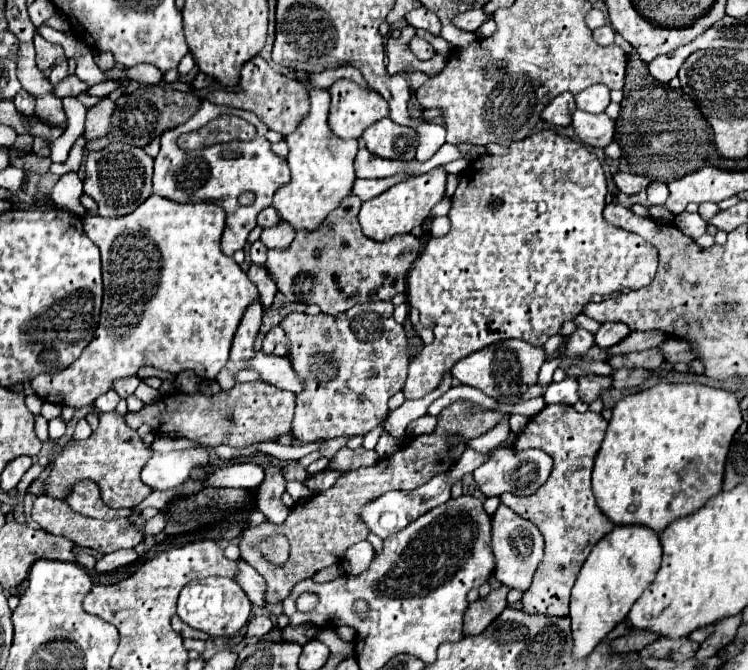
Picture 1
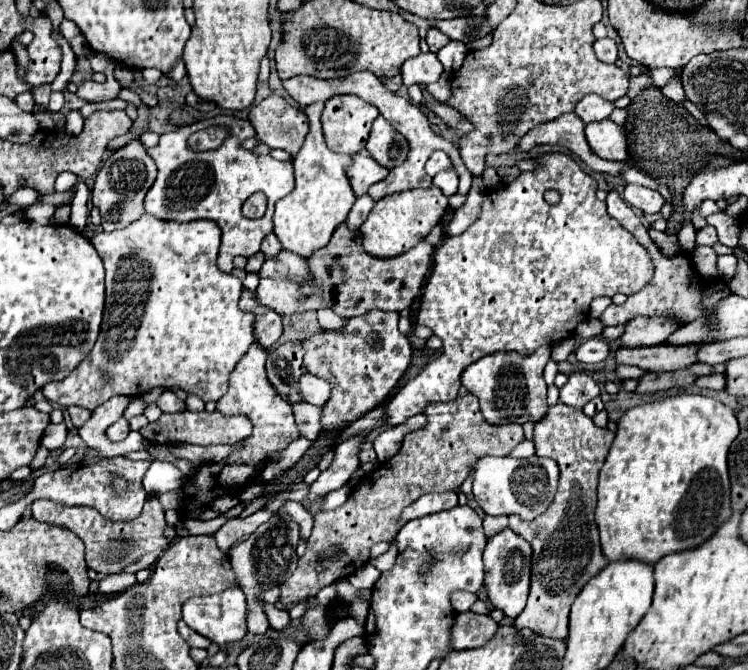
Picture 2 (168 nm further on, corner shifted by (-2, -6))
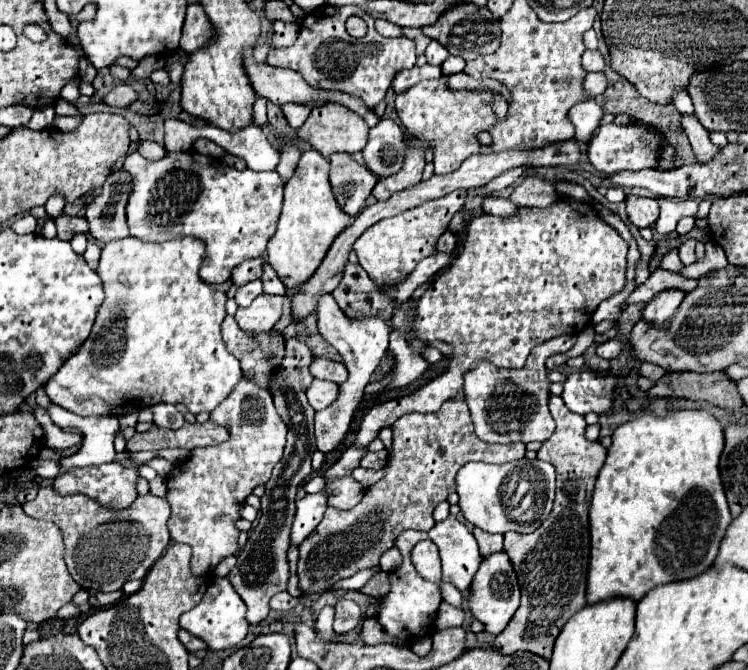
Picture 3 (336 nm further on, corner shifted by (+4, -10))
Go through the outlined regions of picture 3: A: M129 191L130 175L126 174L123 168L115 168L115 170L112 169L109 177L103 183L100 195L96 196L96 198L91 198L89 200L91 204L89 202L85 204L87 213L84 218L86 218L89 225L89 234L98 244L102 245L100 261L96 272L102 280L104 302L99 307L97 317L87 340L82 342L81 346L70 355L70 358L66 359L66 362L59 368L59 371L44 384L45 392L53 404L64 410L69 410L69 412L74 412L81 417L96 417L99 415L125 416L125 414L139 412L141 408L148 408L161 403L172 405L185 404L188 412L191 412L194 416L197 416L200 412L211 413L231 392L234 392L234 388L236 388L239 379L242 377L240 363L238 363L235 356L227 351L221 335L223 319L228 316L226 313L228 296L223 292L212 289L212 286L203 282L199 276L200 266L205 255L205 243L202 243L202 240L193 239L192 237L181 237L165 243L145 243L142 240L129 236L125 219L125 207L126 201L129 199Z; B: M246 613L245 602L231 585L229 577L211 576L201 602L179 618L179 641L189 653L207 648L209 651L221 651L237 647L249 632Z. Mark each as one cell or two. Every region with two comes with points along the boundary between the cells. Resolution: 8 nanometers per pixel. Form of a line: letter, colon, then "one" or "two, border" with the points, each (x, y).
A: two, border (129, 236), (112, 240), (102, 246)
B: two, border (180, 629), (190, 631), (208, 647)

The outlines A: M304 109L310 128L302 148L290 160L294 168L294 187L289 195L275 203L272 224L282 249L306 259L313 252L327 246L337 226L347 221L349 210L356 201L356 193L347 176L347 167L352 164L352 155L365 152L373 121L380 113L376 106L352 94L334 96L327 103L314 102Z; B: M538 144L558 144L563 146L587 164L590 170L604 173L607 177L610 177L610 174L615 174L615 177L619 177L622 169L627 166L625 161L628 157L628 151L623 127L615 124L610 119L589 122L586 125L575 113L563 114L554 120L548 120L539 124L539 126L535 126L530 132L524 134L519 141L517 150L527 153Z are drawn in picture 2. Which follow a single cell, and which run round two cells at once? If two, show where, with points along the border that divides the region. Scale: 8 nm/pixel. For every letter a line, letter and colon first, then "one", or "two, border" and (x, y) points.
A: two, border (324, 103), (320, 115), (320, 124), (326, 144), (336, 152), (351, 155)
B: two, border (585, 124), (583, 135), (588, 146), (597, 155), (606, 159), (624, 162)

